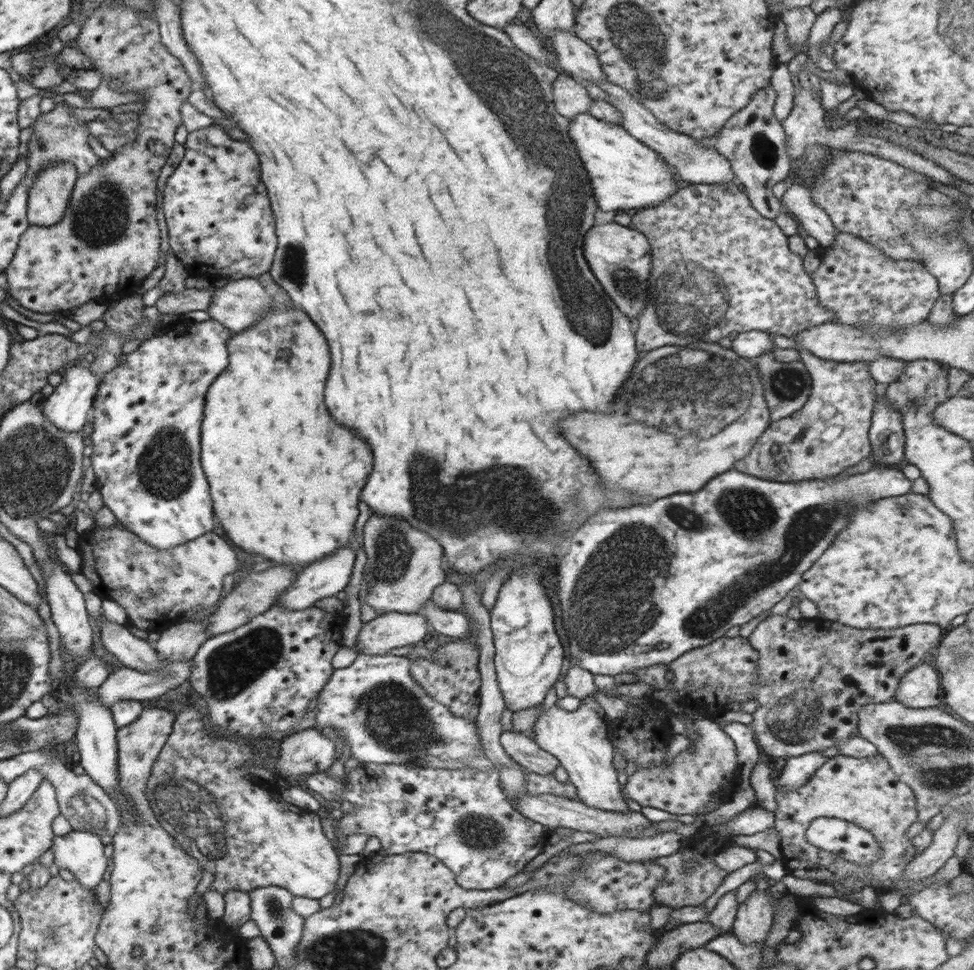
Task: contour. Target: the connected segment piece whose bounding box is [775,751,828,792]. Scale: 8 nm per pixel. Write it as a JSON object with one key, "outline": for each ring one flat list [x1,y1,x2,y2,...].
{"outline":[[820,751,786,758,782,774,775,779,776,790,789,791,806,784,827,759,826,756,820,754]]}

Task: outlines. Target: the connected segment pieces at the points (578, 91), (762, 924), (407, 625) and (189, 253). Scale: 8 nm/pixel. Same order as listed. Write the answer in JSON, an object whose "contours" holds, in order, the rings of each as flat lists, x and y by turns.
{"contours":[[[560,73,559,77,552,81,551,89,553,106,568,120,589,113,592,98,572,77]],[[764,881,759,889,754,891,744,902,739,904,731,934,736,936,742,942,742,946,750,944,762,944,768,936,769,930,773,924,773,896,768,893,770,882]],[[390,612,363,623,357,637,357,650,370,656,387,654,392,648,402,648,428,639,431,629,423,614]],[[214,126,205,127,188,133,187,141,183,144,185,148,184,158,180,160,179,166,167,179,165,189,163,190,163,209,168,227,168,236,170,248,181,261,183,266,191,274,206,275,211,279,229,277,230,279,241,279,252,277,258,279,262,274,270,271,274,261,275,250,277,249,277,232,275,225,275,214,271,207,271,202,267,193,267,188,261,179,260,161,256,152,246,142,231,139,225,131,225,128,215,128]]]}

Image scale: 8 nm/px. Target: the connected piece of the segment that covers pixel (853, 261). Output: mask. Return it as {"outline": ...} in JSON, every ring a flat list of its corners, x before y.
{"outline":[[848,232,834,237,829,247,819,247,822,262,811,274,819,304,833,312,838,324,908,328,930,314,941,295,936,278,915,260,894,260,881,248]]}

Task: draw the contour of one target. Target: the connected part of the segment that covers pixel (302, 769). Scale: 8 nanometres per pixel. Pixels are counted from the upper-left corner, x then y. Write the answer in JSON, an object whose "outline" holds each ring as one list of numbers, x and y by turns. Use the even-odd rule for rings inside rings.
{"outline":[[318,728,292,733,280,746,281,755,274,762,276,778,300,778,302,775,326,771,335,761,334,742]]}

